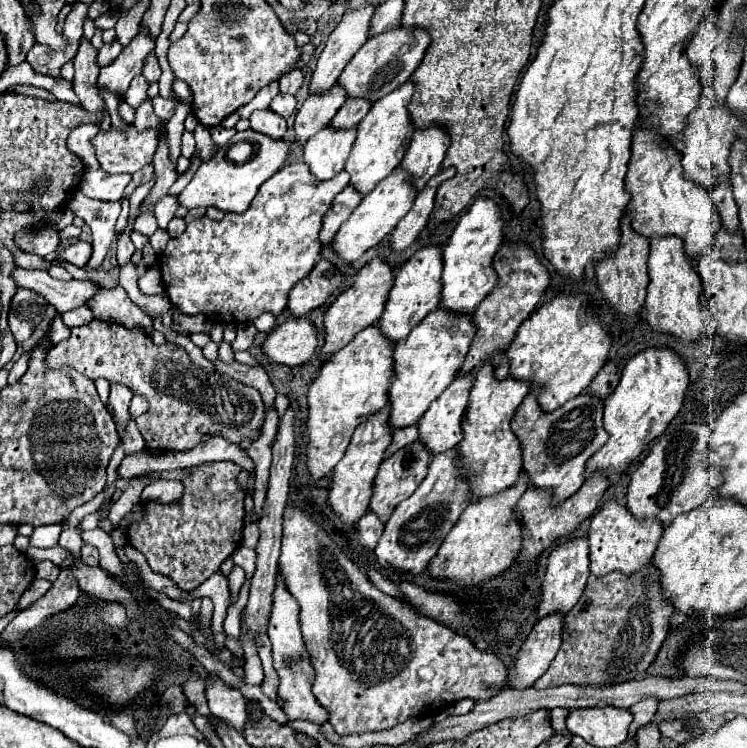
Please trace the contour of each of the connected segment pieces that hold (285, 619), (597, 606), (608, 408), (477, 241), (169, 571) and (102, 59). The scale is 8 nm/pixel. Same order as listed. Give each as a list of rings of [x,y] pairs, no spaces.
[[[281,575],[277,577],[277,593],[273,595],[273,613],[269,619],[269,639],[273,645],[273,667],[281,679],[279,697],[283,699],[283,711],[289,717],[289,721],[305,719],[315,725],[327,723],[329,711],[325,707],[321,707],[319,701],[315,699],[315,695],[311,693],[311,687],[315,683],[315,671],[313,671],[311,657],[305,647],[305,639],[299,629],[299,605],[287,593],[285,583],[281,581]]]
[[[653,563],[631,575],[621,571],[603,577],[591,575],[581,599],[565,617],[563,645],[557,657],[533,687],[547,689],[563,683],[605,685],[645,677],[669,633],[671,613],[673,605],[663,595],[661,573]]]
[[[649,347],[639,351],[635,357],[629,359],[629,363],[625,365],[623,373],[621,373],[621,381],[617,385],[617,389],[605,399],[605,431],[609,433],[607,443],[589,459],[589,473],[593,471],[607,471],[607,473],[623,473],[633,459],[637,459],[641,455],[641,451],[655,439],[659,437],[667,425],[671,423],[671,419],[679,413],[679,409],[683,407],[685,401],[685,391],[689,387],[689,371],[687,365],[683,361],[683,357],[679,353],[675,353],[669,347]]]
[[[477,197],[473,205],[459,219],[445,251],[443,251],[443,299],[441,307],[455,313],[473,313],[477,305],[489,295],[497,285],[497,273],[493,269],[493,259],[503,243],[505,219],[501,217],[501,207],[491,197]]]
[[[233,461],[191,467],[189,475],[181,481],[185,489],[181,499],[169,505],[159,501],[143,503],[141,519],[127,527],[127,541],[145,555],[155,573],[169,575],[183,591],[193,591],[241,545],[245,491],[237,481],[239,473],[241,467]]]
[[[115,39],[113,43],[105,43],[101,49],[99,49],[99,59],[97,59],[97,63],[103,67],[103,65],[109,65],[113,59],[117,59],[117,55],[121,53],[121,49],[123,49],[123,45]]]

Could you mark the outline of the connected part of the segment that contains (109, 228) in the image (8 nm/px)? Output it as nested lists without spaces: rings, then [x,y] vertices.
[[[73,195],[73,201],[69,201],[67,205],[77,217],[81,217],[93,231],[93,257],[89,259],[89,267],[99,267],[109,251],[109,243],[115,235],[115,221],[121,213],[121,201],[95,201],[95,199],[77,199],[77,195]]]

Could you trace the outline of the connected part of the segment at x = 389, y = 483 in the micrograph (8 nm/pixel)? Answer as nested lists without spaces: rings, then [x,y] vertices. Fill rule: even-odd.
[[[413,441],[409,445],[405,445],[403,449],[395,451],[391,457],[387,457],[381,467],[379,473],[375,477],[375,489],[373,489],[373,497],[371,497],[371,511],[377,513],[377,517],[385,523],[389,519],[389,515],[393,513],[393,509],[405,501],[407,497],[413,495],[413,491],[419,487],[419,483],[425,479],[427,475],[427,467],[431,463],[431,453],[429,449],[421,443],[421,441]]]

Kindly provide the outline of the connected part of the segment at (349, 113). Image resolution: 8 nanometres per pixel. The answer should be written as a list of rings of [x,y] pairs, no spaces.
[[[347,97],[343,107],[333,117],[333,127],[355,127],[367,115],[371,103],[365,97]]]

